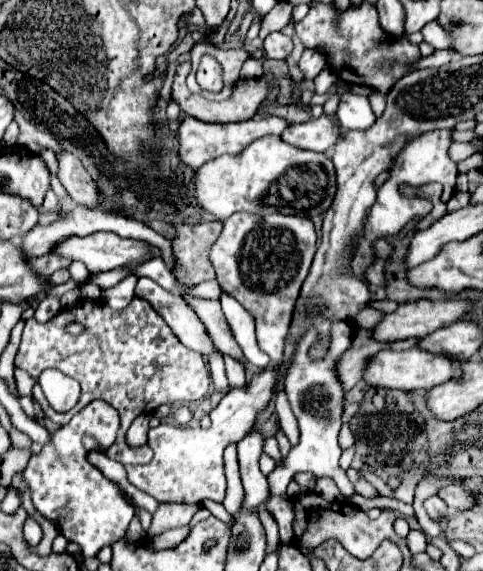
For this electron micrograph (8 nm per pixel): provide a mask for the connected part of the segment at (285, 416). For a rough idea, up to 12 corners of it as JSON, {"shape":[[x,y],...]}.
{"shape":[[278,386],[274,394],[279,427],[291,446],[298,444],[297,420],[287,396]]}

